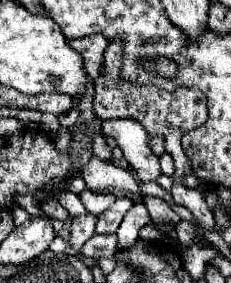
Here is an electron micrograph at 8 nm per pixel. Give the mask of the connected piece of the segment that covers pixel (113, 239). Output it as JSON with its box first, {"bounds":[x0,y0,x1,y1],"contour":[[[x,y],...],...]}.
{"bounds":[81,234,117,260],"contour":[[[95,234],[87,246],[81,248],[81,254],[91,260],[113,258],[117,254],[117,234]]]}

